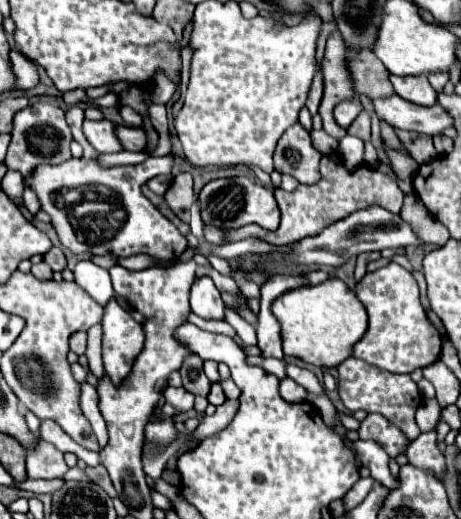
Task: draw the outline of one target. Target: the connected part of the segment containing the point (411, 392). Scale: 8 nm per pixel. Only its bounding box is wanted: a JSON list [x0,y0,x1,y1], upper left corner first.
[337,357,423,439]

